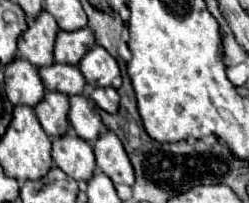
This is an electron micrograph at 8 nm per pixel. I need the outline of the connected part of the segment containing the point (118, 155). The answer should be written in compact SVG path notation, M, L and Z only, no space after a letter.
M104 131L94 143L94 155L96 155L96 165L102 173L106 173L114 183L134 183L134 169L130 165L130 159L112 131Z

